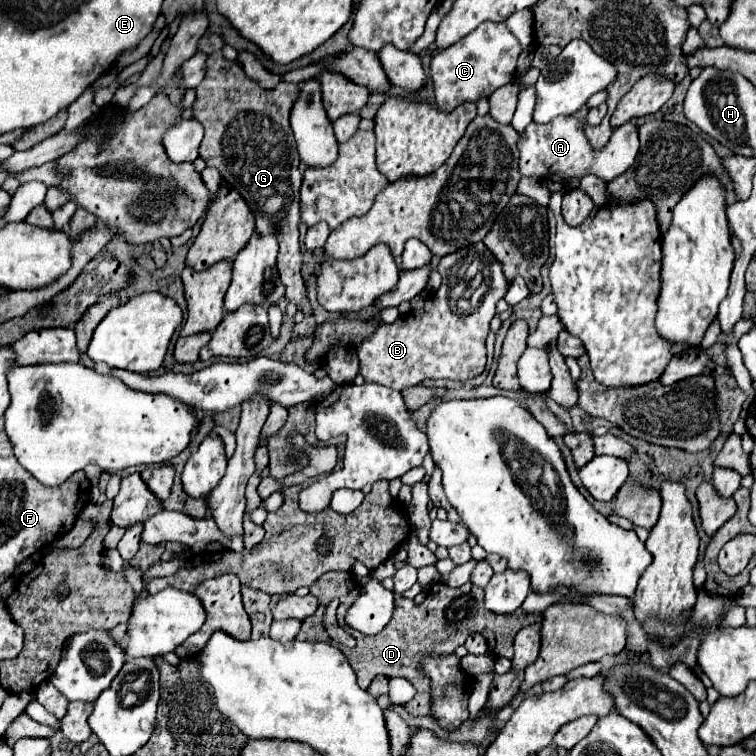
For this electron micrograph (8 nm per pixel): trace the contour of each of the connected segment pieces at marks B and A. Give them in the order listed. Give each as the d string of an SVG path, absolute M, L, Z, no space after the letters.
M484 244L460 248L438 262L442 286L426 298L420 314L406 314L394 324L380 324L358 346L360 374L366 382L376 382L394 390L404 390L426 378L470 380L486 368L486 336L498 300L506 294L508 282L500 272L496 258Z
M558 116L556 120L552 120L548 124L528 124L526 126L526 130L518 138L518 150L520 150L518 168L520 168L520 174L522 176L532 176L532 178L548 178L548 176L553 175L554 178L562 178L562 182L568 182L572 178L582 180L586 174L594 174L594 176L602 178L604 182L610 182L616 176L624 174L634 164L636 154L638 154L638 148L640 148L638 128L632 122L626 122L620 128L616 128L612 132L610 142L604 148L600 148L598 152L594 152L594 148L590 146L590 142L588 142L588 138L584 134L582 122L576 116Z

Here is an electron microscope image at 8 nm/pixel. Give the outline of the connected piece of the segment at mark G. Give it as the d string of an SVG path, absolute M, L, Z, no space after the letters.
M212 52L206 60L206 76L196 86L192 114L206 130L200 144L200 158L206 166L220 170L222 178L246 200L256 218L256 232L260 236L274 234L278 238L278 272L286 286L288 302L294 302L308 316L312 308L300 274L302 254L298 242L302 174L298 170L300 158L288 122L296 92L298 86L290 82L280 82L270 92L262 90L254 80L248 80L240 64L228 62L222 52Z

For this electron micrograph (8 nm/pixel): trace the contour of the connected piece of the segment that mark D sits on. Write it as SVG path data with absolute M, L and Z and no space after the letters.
M444 582L434 584L434 588L428 592L426 600L416 605L413 600L400 598L395 600L395 609L390 622L378 636L356 636L356 648L344 648L344 656L348 658L350 666L354 668L358 676L358 686L368 690L370 682L376 676L386 676L386 678L406 678L408 682L414 684L416 696L406 702L406 710L412 716L426 716L430 714L428 710L428 680L416 672L416 664L428 654L428 652L442 652L442 654L452 654L458 646L466 642L466 638L472 632L484 634L484 638L490 644L490 654L496 658L508 658L512 660L512 642L518 630L524 626L536 624L542 620L542 614L536 612L524 612L518 608L512 614L494 614L484 608L482 600L482 588L466 582L460 588L450 588Z

